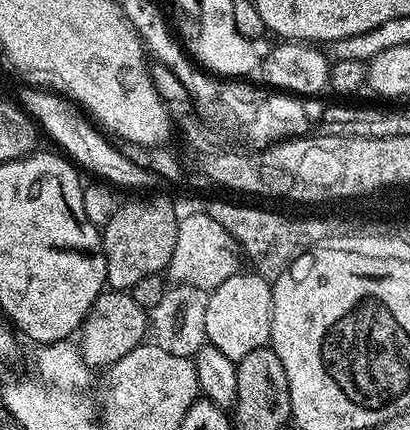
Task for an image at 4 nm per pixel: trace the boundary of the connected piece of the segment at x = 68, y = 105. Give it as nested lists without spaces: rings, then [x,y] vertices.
[[[23,85],[17,96],[18,104],[22,107],[23,111],[37,125],[40,130],[47,136],[47,134],[60,146],[57,146],[76,166],[79,166],[84,172],[89,171],[99,178],[101,181],[113,187],[121,189],[127,187],[129,189],[147,189],[143,191],[153,191],[158,183],[161,183],[161,177],[155,172],[147,168],[139,167],[137,163],[131,161],[127,156],[122,153],[122,150],[116,147],[93,123],[92,120],[77,106],[70,98],[62,94],[53,93],[50,90],[43,90],[38,86]]]

